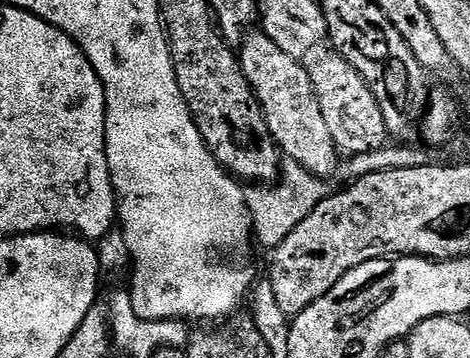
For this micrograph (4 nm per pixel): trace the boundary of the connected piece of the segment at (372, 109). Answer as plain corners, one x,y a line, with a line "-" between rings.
322,58
315,66
311,65
309,71
316,100
320,100
320,112
328,123
328,132
332,132
334,145
343,155
376,152
381,146
387,145
384,112
380,112
380,104
376,104
372,88
364,84
364,76
360,76
360,72
356,72
346,58

